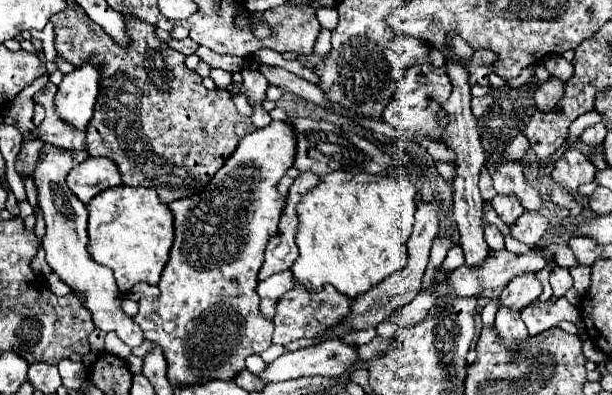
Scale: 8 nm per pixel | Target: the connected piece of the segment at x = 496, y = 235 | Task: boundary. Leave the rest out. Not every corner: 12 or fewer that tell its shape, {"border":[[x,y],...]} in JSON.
{"border":[[495,225],[485,227],[485,241],[491,251],[505,249],[501,231]]}

